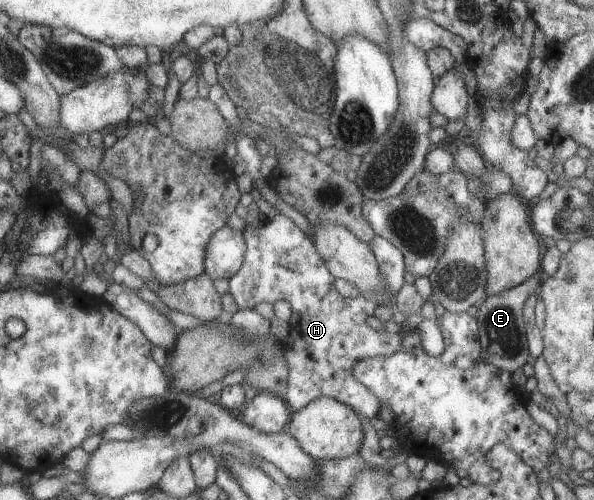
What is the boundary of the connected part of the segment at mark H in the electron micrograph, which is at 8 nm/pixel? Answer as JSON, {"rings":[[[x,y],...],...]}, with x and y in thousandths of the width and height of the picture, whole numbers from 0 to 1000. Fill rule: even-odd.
{"rings":[[[466,426],[458,436],[441,436],[438,444],[434,456],[424,456],[414,448],[412,458],[407,460],[407,476],[412,486],[407,536],[386,558],[384,584],[402,618],[421,618],[441,604],[461,606],[468,600],[480,600],[488,608],[492,628],[481,640],[488,656],[483,670],[488,678],[488,696],[481,700],[480,708],[481,726],[487,728],[487,752],[481,790],[476,794],[487,808],[488,820],[500,824],[534,794],[549,792],[589,812],[599,830],[606,828],[614,838],[636,832],[636,800],[623,788],[623,780],[616,780],[606,764],[596,760],[593,732],[596,732],[596,724],[609,720],[609,716],[657,712],[673,700],[672,674],[662,674],[652,664],[631,664],[616,648],[616,636],[626,632],[626,624],[630,624],[630,616],[636,614],[640,600],[613,596],[609,590],[599,596],[572,592],[562,576],[562,556],[551,546],[549,528],[535,512],[525,484],[481,432]]]}

